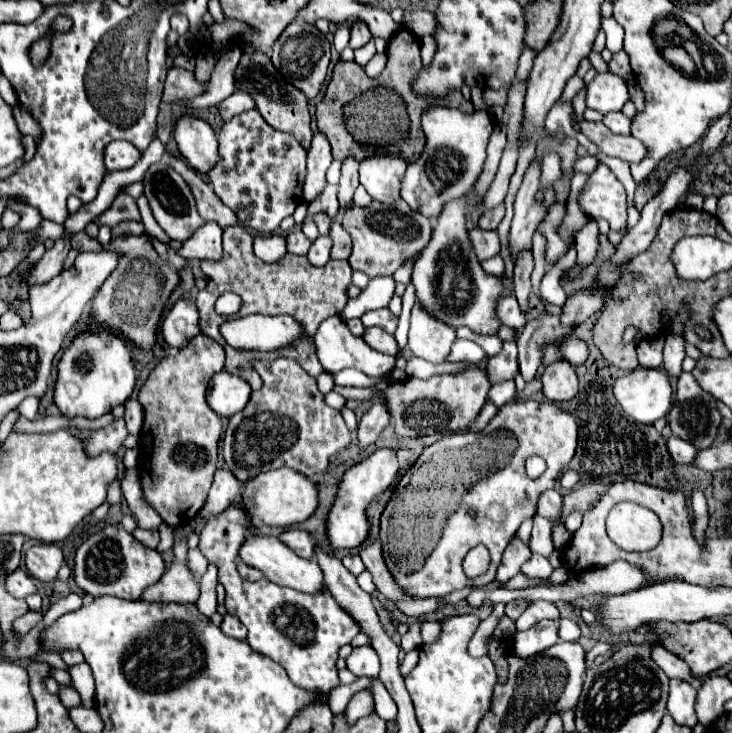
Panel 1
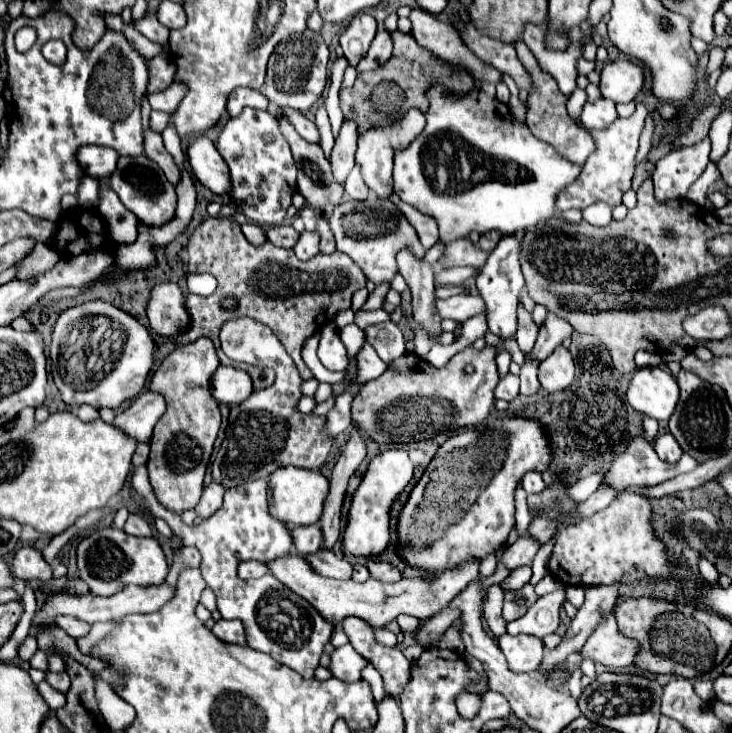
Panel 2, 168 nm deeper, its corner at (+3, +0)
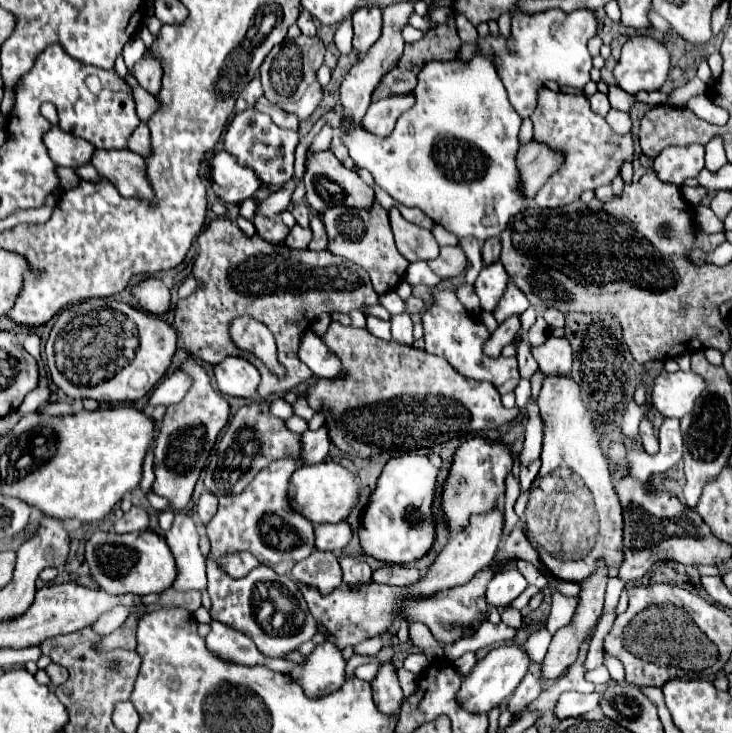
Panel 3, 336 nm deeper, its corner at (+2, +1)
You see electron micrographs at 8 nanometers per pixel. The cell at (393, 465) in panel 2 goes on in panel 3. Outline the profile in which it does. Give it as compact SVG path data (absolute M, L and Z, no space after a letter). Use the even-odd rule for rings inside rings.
M404 454L398 458L392 458L386 462L374 492L370 494L370 500L366 504L364 516L362 516L362 524L358 528L358 538L360 538L360 546L362 550L382 562L390 562L390 564L408 564L414 562L418 558L422 558L428 548L434 542L434 522L432 522L432 496L434 496L434 480L436 480L436 468L428 462L426 456L416 456L416 454ZM420 508L424 508L424 518L412 518L412 534L410 534L410 518L406 520L406 514L412 514Z

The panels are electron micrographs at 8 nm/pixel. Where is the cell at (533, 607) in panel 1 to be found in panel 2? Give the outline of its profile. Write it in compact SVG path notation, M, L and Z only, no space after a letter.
M562 584L554 592L539 597L523 617L507 623L507 633L509 635L525 633L535 637L545 637L553 633L559 625L559 609L566 601L567 588L568 585Z

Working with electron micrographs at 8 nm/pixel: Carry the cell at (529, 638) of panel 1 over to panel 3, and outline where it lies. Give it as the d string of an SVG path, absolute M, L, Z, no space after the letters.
M510 644L510 646L498 646L490 650L472 670L468 678L462 680L462 688L458 690L458 702L460 706L470 714L482 714L490 712L494 706L506 702L510 694L514 694L516 686L526 676L526 670L530 666L530 656L524 650L522 644Z

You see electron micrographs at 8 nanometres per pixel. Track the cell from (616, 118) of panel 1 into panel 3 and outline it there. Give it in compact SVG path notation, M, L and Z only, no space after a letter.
M596 92L596 94L590 96L588 100L590 100L590 108L594 110L594 114L600 114L600 116L606 116L606 114L608 114L610 102L608 102L608 96L606 96L606 94Z

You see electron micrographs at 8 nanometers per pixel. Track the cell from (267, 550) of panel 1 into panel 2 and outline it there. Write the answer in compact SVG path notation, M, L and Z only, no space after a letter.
M297 553L289 555L289 559L275 559L273 563L267 563L271 573L283 583L287 585L293 593L301 595L303 599L307 599L317 613L333 623L335 627L341 625L341 621L345 617L359 617L363 619L367 625L375 627L385 627L389 625L393 619L397 619L397 615L405 613L405 615L413 615L421 621L433 617L435 613L439 613L441 609L445 609L449 605L449 601L459 595L473 579L479 577L479 561L475 557L467 559L465 563L459 563L455 569L447 569L443 573L439 573L433 579L401 579L397 583L381 583L375 579L369 579L365 583L355 583L355 581L337 581L337 579L321 579L321 575L313 575L313 571L309 571L309 567L305 567L305 559L301 559Z

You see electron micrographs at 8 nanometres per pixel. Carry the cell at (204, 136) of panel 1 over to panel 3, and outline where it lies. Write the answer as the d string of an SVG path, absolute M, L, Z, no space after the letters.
M226 150L210 156L206 178L210 180L216 196L228 204L242 204L260 188L256 174L250 168L240 166Z

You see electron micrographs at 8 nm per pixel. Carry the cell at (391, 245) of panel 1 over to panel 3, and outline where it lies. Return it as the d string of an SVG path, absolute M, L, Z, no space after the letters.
M374 202L370 210L354 210L348 206L328 208L322 214L322 222L330 240L328 250L362 266L370 274L370 280L378 294L390 292L402 282L408 262L398 254L394 246L394 236L390 234L390 218L386 218L386 208L382 208L380 202Z

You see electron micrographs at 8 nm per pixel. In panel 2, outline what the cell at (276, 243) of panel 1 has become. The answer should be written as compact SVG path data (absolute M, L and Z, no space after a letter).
M243 223L243 235L245 235L247 241L253 243L253 245L261 245L261 243L267 241L267 239L265 239L265 231L263 231L259 225L255 225L255 223Z

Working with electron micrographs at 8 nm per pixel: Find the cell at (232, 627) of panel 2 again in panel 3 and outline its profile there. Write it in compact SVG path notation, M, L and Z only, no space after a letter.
M212 620L212 630L206 636L206 644L216 656L226 658L228 662L240 662L246 666L262 664L262 666L268 666L270 670L284 672L284 674L288 674L290 668L298 666L296 662L290 662L290 660L266 658L264 654L258 652L256 644L248 634L242 634L240 630L234 630L218 620Z

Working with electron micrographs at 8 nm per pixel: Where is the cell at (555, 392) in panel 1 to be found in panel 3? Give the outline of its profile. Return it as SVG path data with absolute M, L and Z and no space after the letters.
M548 336L546 344L532 348L532 356L536 358L540 372L544 376L546 374L562 376L562 374L568 374L572 368L572 348L570 348L570 342L566 342L566 338Z

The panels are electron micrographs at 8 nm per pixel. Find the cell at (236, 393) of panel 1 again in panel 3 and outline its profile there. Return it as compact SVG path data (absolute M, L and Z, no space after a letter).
M226 358L214 368L216 384L222 394L238 398L254 398L260 382L258 370L244 358Z

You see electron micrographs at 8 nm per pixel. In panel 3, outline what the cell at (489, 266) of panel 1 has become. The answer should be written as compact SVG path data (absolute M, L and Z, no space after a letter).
M416 262L416 264L410 264L408 270L406 270L406 276L404 280L410 284L410 286L416 286L416 284L426 284L426 286L438 286L442 282L442 278L438 278L426 262Z

